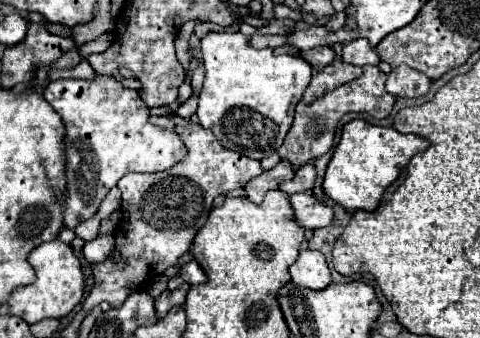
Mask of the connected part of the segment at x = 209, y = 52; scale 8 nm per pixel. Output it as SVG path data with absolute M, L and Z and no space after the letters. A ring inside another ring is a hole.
M209 32L201 38L205 82L199 94L199 124L215 134L223 148L255 160L267 158L283 144L295 106L311 82L311 66L303 58L273 54L271 48L251 48L241 32Z

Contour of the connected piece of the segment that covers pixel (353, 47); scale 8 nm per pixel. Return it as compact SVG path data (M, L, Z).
M351 40L347 44L343 44L343 54L341 58L349 64L357 64L357 66L365 66L365 64L379 64L379 56L377 52L369 46L367 40Z

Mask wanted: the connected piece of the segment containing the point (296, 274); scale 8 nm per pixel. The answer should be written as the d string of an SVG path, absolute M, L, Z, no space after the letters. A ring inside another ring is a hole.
M301 250L295 264L289 266L291 280L303 288L323 290L331 284L331 274L325 256L319 250Z

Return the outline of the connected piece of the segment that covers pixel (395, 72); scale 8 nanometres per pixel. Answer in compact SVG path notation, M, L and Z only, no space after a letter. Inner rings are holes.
M405 64L393 68L387 76L387 92L393 96L401 96L401 98L417 98L429 92L429 84L431 80L427 76L423 76L423 72L417 72Z

